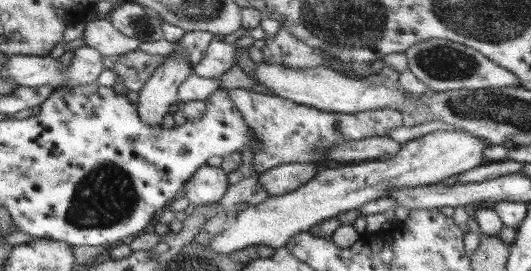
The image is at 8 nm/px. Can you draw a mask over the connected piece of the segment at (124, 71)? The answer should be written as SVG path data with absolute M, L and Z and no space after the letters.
M139 50L123 53L114 60L112 71L129 91L138 92L155 67L165 59L162 55L151 55Z

